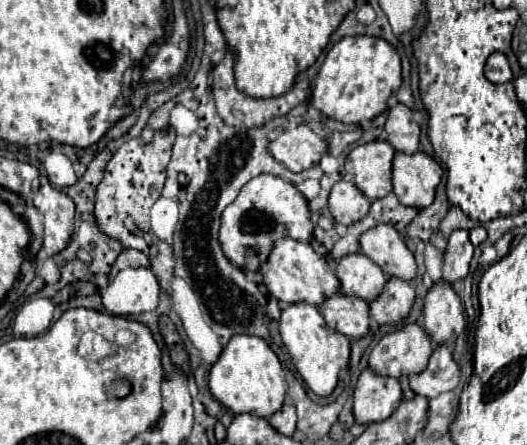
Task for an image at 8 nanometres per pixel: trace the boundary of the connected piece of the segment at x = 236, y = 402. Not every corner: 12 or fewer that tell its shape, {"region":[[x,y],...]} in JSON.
{"region":[[233,335],[209,389],[235,415],[271,417],[287,381],[261,337]]}

